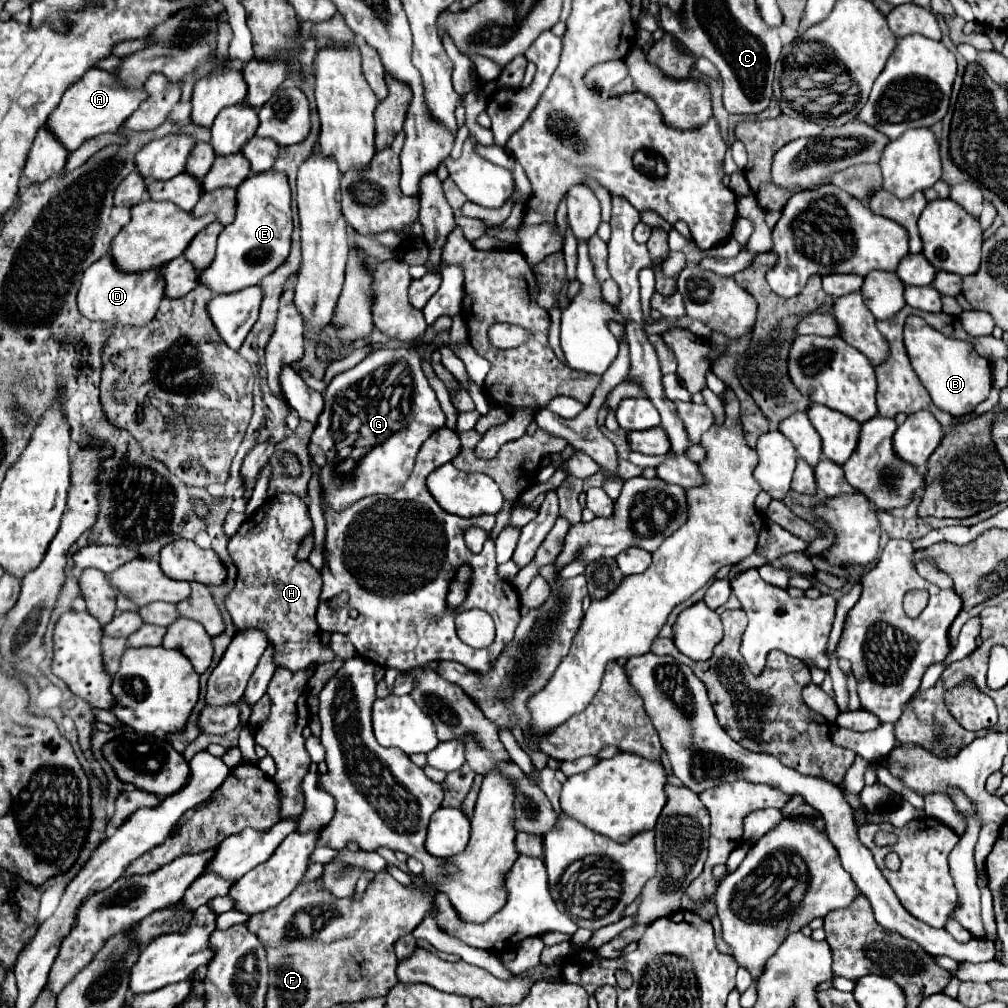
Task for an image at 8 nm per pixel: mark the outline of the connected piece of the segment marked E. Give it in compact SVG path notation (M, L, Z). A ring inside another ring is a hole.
M266 170L264 174L250 174L238 186L236 220L228 224L218 236L216 258L210 268L200 272L200 284L208 286L214 294L232 294L248 286L260 284L260 280L272 274L290 254L292 236L292 210L290 210L290 186L284 172Z

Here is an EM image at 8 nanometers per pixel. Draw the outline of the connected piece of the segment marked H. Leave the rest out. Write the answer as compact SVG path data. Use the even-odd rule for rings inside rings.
M276 494L266 498L264 506L260 506L240 530L230 538L228 550L238 568L238 580L232 592L226 596L224 604L236 624L238 630L246 628L262 628L268 634L270 644L274 646L276 666L288 668L292 672L304 670L310 664L326 664L334 660L334 652L320 638L320 628L316 624L316 606L320 604L320 574L310 566L308 560L296 562L294 554L304 540L304 536L312 532L312 520L308 516L308 506L294 494Z

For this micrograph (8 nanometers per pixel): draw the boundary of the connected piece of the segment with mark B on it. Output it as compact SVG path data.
M910 316L904 326L904 344L914 372L928 390L932 402L944 412L950 412L952 416L966 416L988 398L992 390L990 362L982 358L970 342L948 338L928 326L920 316Z

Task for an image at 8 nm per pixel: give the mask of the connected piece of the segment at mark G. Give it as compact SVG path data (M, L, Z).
M416 348L374 350L358 366L334 376L324 392L324 412L312 432L312 442L326 454L326 466L320 468L322 508L344 510L364 496L400 490L420 446L432 432L444 428L444 420Z

